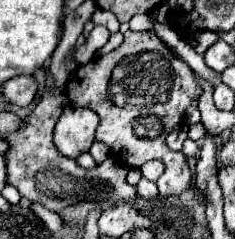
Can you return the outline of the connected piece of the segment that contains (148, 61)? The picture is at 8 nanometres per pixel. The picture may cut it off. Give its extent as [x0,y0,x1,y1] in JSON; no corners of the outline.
[67,31,201,195]

